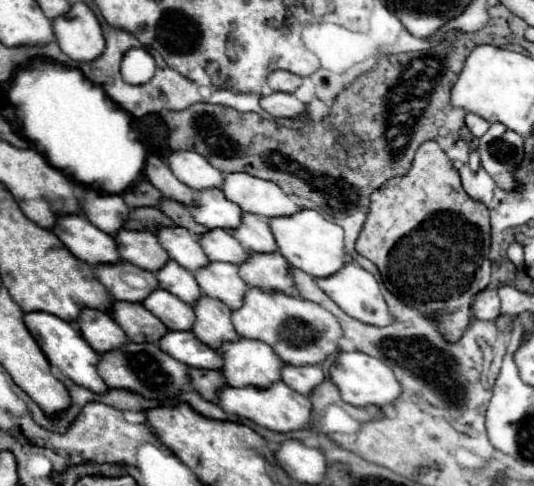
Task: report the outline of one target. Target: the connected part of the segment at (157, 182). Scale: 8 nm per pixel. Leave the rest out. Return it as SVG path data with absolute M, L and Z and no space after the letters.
M149 155L147 157L147 165L145 165L145 177L163 193L165 199L173 199L179 201L187 207L195 207L197 205L197 193L193 189L189 189L185 183L181 183L169 169L169 165L165 165L165 161L157 155Z

